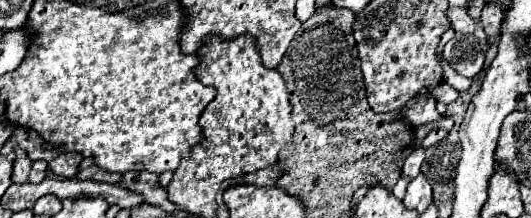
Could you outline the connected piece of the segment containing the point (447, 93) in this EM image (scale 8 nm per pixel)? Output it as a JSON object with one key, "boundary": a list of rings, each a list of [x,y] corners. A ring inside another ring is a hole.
{"boundary":[[[442,82],[442,84],[438,84],[438,86],[434,88],[432,96],[436,98],[436,102],[444,102],[444,104],[450,104],[450,102],[454,102],[454,100],[460,96],[460,92],[458,92],[458,90],[454,90],[450,84]]]}

